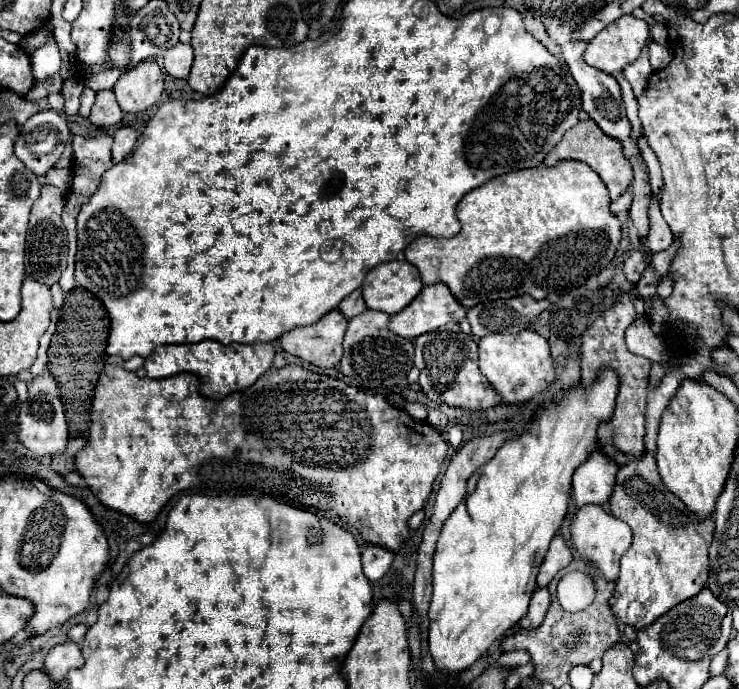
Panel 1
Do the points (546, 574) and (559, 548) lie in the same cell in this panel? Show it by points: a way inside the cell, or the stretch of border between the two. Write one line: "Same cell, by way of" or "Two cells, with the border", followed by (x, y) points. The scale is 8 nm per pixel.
Same cell, by way of (553, 562)

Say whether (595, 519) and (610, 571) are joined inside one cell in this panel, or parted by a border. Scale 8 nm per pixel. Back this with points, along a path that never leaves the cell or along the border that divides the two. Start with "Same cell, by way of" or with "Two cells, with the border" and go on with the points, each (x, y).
Same cell, by way of (606, 544)

